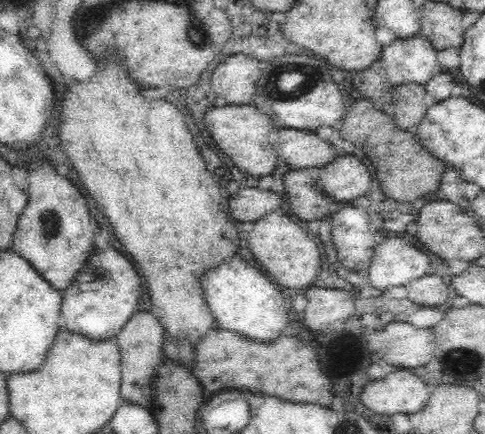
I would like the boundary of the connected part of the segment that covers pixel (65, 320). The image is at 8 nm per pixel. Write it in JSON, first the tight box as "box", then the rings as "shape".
{"box":[60,245,143,339],"shape":[[[93,245],[83,269],[71,281],[67,289],[61,291],[60,321],[71,333],[82,335],[87,339],[114,339],[121,327],[131,319],[139,306],[141,282],[143,278],[125,255],[115,251],[111,245],[99,249]]]}

